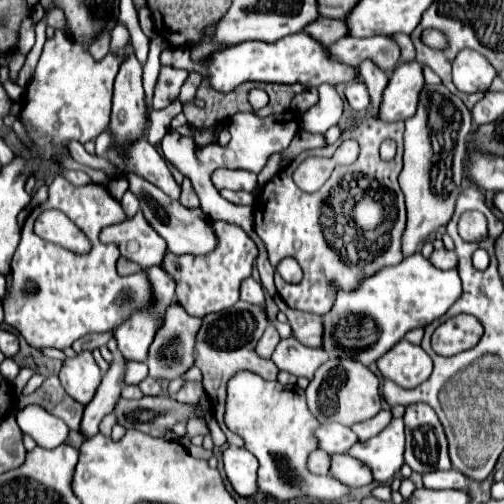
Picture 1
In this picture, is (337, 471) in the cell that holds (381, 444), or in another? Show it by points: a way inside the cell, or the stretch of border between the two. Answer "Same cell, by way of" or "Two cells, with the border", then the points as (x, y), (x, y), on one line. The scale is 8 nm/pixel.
Two cells, with the border (347, 453), (349, 456), (356, 458), (357, 460), (359, 460), (360, 463), (365, 464), (365, 466), (368, 466), (371, 469), (372, 481)

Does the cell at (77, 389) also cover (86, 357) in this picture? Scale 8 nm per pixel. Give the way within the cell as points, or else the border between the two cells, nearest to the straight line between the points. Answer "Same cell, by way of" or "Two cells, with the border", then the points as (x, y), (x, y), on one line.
Same cell, by way of (76, 368)

